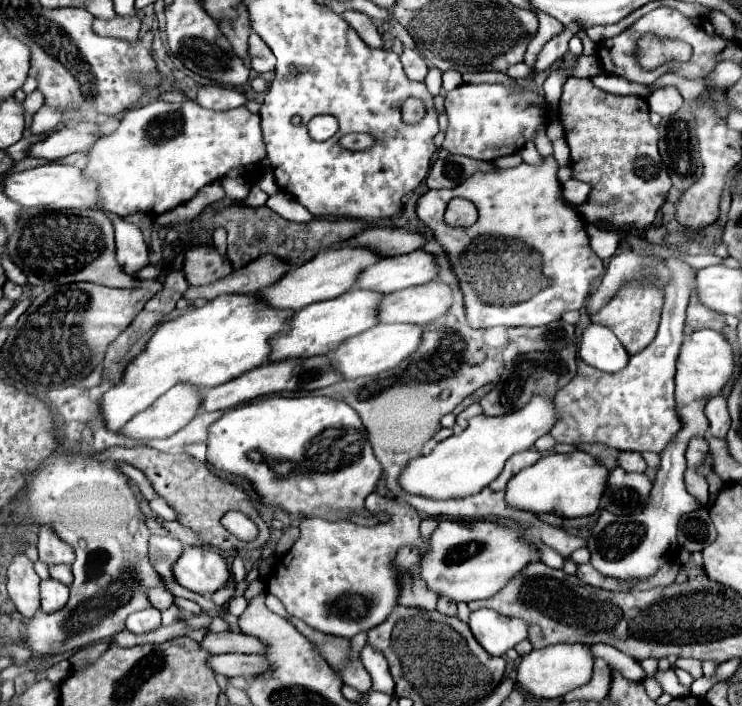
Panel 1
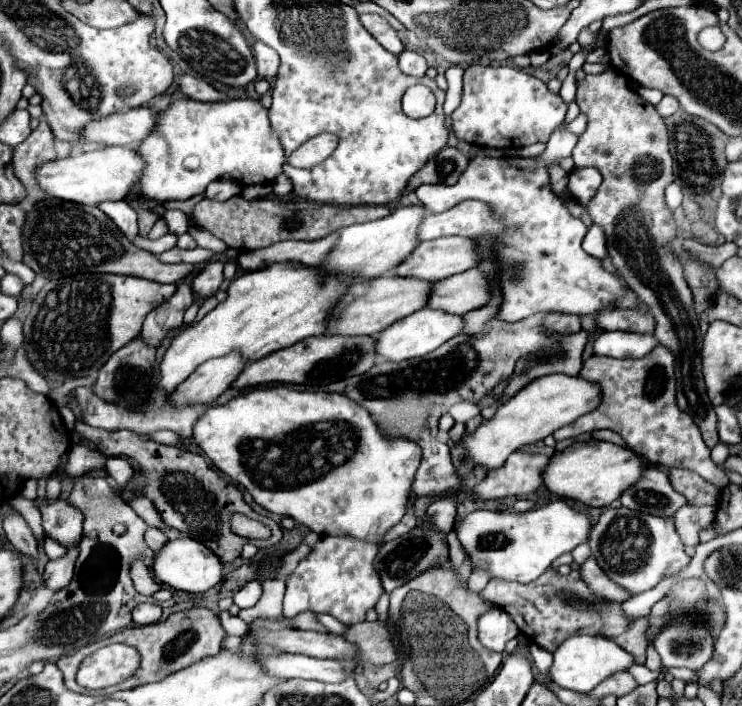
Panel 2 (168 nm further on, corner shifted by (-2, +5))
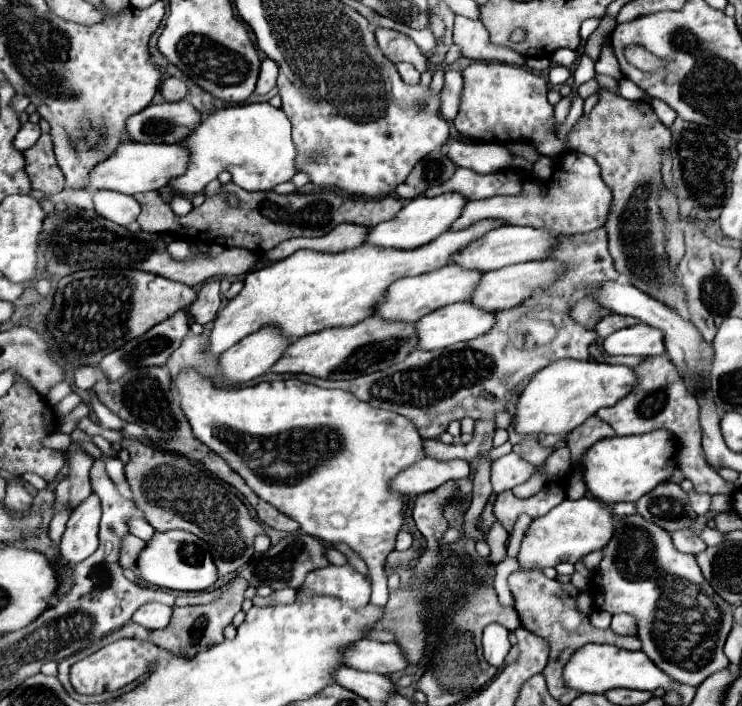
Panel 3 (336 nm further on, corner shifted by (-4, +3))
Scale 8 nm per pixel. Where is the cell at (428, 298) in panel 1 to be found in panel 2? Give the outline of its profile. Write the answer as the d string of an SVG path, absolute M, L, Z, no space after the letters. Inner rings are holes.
M475 268L435 282L427 308L445 310L449 314L465 314L481 308L489 300L489 288L483 274Z

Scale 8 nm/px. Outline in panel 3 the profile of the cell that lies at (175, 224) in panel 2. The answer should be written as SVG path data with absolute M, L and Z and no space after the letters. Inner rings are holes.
M173 194L173 198L171 198L169 204L171 204L171 208L173 208L173 212L177 216L183 216L183 214L187 214L193 208L191 200L187 196L183 196L183 194Z

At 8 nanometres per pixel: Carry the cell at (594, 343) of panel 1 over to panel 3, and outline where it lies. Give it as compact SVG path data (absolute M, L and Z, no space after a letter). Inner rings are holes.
M635 324L631 328L621 328L613 332L605 342L605 352L611 356L617 354L635 354L635 356L661 356L665 354L663 332L659 328L649 328L647 324Z

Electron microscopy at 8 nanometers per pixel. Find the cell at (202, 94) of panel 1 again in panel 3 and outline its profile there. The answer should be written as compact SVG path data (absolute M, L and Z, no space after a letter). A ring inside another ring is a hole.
M167 78L167 80L163 80L161 86L159 86L159 94L163 96L165 102L179 102L179 100L185 98L187 86L185 86L185 82L179 80L179 78Z

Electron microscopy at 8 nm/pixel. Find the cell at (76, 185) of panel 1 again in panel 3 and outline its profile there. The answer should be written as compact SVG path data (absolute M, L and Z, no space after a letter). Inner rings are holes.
M123 142L115 156L103 160L103 164L95 166L91 172L91 184L87 190L107 188L123 194L139 194L149 190L159 190L167 186L169 180L181 176L189 164L189 150L183 144L151 144L151 142Z

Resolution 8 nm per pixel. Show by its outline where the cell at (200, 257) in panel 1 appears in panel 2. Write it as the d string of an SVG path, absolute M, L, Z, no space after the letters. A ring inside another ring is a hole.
M209 260L199 270L199 274L193 276L193 290L201 298L209 298L219 290L223 280L225 280L223 278L223 262L221 260Z

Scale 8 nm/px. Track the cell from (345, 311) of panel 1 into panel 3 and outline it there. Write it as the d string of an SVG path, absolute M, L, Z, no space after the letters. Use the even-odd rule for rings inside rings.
M445 266L427 274L419 274L419 276L411 276L411 278L401 278L395 284L389 286L385 300L377 306L377 316L383 316L385 320L403 320L403 322L417 322L419 318L423 318L425 314L453 304L453 302L461 302L461 300L469 300L475 286L479 284L483 272L479 270L465 270L461 266Z

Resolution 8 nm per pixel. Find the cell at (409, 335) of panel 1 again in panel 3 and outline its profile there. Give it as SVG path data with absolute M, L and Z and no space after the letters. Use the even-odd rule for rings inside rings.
M469 302L443 306L417 320L419 346L423 350L447 348L487 334L495 324L495 312L487 312Z

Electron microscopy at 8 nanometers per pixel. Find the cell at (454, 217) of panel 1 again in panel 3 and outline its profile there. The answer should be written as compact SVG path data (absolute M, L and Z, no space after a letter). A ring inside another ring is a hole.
M567 150L555 158L553 176L545 182L547 192L541 192L541 182L531 180L523 184L523 192L519 196L493 196L483 200L471 200L459 220L449 230L463 230L465 226L493 218L503 220L505 224L513 226L533 226L533 228L547 228L561 234L579 234L601 228L609 216L609 206L613 200L611 190L601 182L599 166L587 154Z

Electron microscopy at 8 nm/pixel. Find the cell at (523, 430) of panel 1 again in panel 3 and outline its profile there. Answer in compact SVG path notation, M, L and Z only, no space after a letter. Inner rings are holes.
M563 358L541 372L537 372L531 382L521 392L513 428L515 432L529 434L569 434L579 424L583 424L589 416L593 416L599 408L613 406L621 398L625 398L635 388L635 372L629 366L605 364L605 362L589 362L589 360L571 360Z

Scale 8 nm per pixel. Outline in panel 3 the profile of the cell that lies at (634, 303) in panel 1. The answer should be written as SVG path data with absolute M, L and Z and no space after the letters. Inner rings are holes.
M609 314L609 316L605 316L605 318L595 326L595 330L597 330L599 338L607 338L609 334L613 334L613 332L617 332L617 330L621 330L621 328L633 326L633 324L637 324L637 322L639 322L639 320L635 320L635 318L631 318L631 316Z

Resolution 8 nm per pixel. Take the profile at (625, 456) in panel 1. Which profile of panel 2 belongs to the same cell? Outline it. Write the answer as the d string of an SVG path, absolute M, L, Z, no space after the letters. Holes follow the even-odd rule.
M597 430L597 432L593 432L592 437L595 440L609 441L619 446L627 446L623 442L623 438L617 432L613 432L613 430Z

